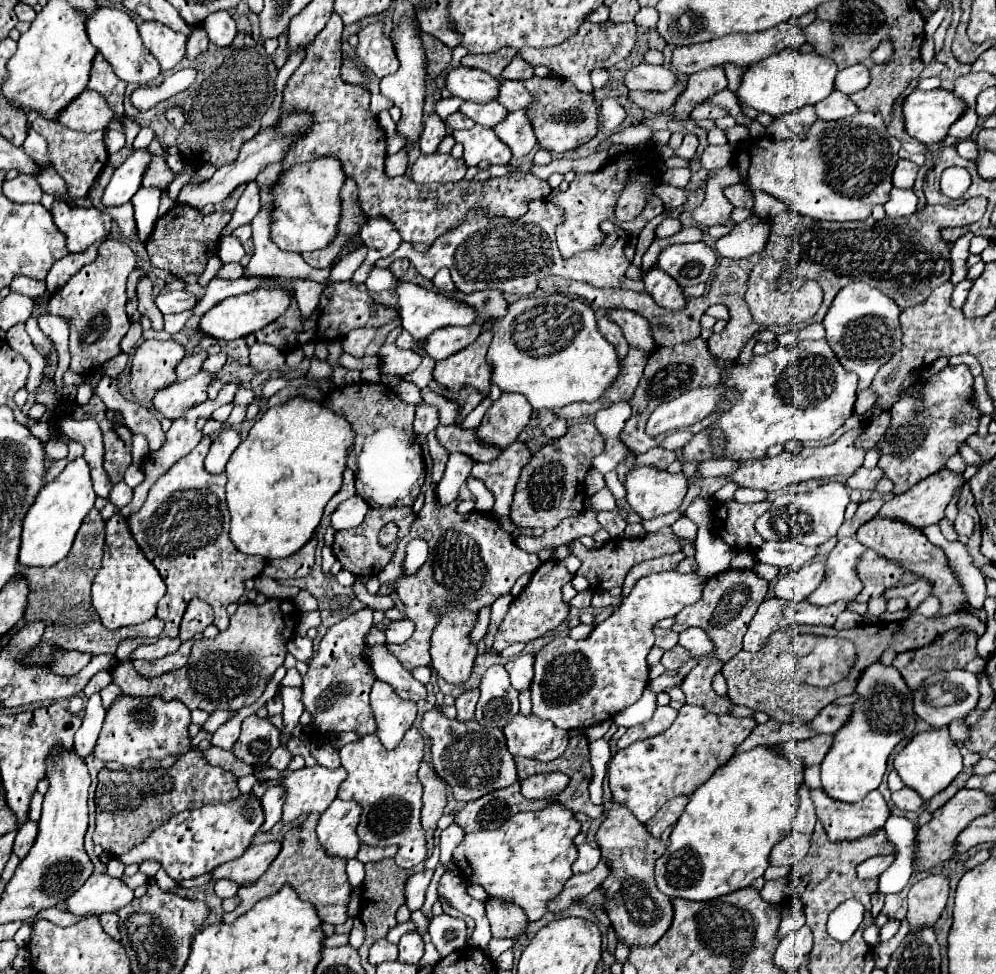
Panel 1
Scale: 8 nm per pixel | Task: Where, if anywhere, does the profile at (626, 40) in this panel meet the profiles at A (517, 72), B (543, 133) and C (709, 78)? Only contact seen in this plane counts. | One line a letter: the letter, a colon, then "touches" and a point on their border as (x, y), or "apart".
A: touches (525, 60)
B: touches (573, 84)
C: apart

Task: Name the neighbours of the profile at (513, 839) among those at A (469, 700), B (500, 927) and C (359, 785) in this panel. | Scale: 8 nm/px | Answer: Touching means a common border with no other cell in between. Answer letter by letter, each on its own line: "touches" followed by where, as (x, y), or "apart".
A: apart
B: touches (514, 903)
C: apart

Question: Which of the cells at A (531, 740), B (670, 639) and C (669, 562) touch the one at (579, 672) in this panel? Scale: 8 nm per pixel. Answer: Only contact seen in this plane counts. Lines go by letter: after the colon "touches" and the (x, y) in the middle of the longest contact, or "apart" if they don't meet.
A: touches (549, 721)
B: touches (653, 635)
C: touches (643, 577)

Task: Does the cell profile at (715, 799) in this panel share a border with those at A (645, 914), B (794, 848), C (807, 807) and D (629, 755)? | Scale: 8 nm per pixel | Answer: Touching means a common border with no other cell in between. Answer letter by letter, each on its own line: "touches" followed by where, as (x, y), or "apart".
A: touches (654, 875)
B: touches (775, 845)
C: touches (798, 803)
D: touches (712, 773)

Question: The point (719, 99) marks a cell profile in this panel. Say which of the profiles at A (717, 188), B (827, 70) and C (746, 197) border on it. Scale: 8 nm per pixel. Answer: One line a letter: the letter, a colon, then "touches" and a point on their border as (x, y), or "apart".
A: apart
B: touches (738, 99)
C: apart

